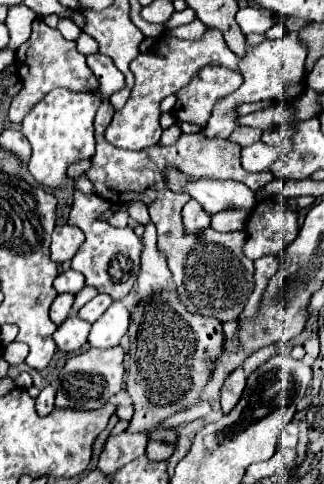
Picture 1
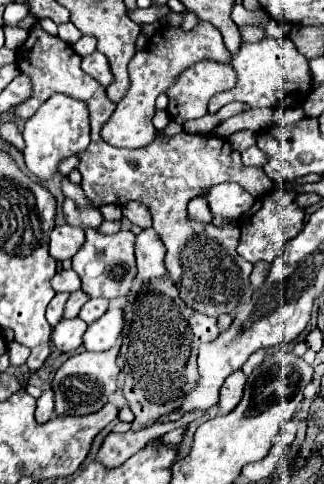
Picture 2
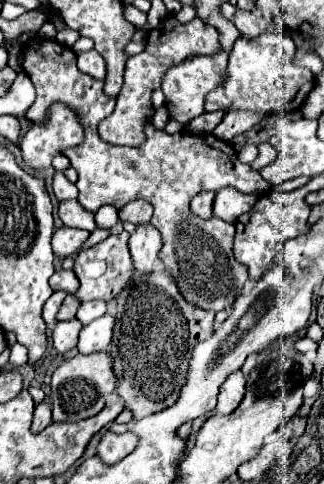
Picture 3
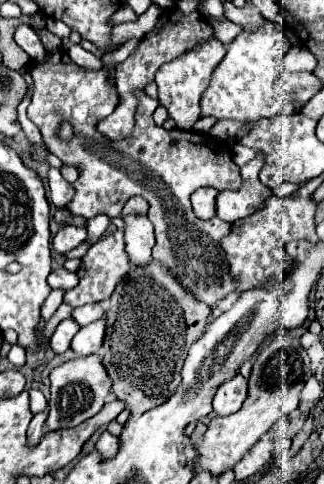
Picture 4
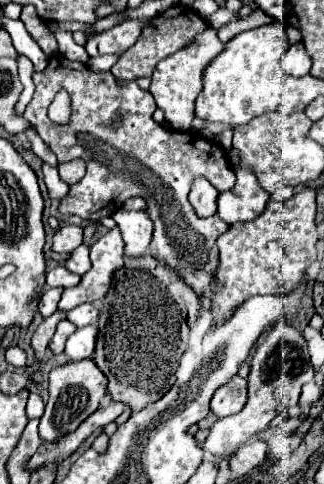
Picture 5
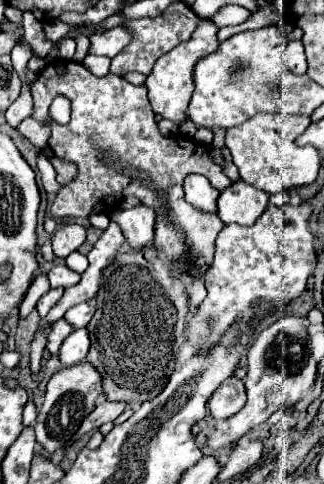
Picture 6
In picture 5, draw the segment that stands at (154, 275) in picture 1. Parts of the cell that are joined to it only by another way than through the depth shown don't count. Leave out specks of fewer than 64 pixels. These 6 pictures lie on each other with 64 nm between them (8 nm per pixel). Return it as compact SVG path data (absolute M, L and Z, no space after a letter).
M118 210L112 214L112 218L122 232L122 238L126 244L126 256L144 256L152 240L152 220L148 212Z

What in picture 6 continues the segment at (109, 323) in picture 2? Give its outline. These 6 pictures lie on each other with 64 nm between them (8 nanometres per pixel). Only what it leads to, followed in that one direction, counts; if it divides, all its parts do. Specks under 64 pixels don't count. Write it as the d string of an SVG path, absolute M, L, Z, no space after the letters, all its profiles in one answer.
M74 330L66 340L64 344L60 346L58 350L58 360L62 362L62 366L74 366L78 364L80 360L86 358L88 354L88 348L90 348L90 338L88 338L88 330Z

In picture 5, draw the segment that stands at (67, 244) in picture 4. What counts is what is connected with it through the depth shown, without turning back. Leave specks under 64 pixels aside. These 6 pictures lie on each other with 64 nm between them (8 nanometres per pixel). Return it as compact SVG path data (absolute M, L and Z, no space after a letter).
M66 224L66 226L62 226L62 228L56 230L52 250L58 252L58 254L70 254L70 252L76 250L82 242L84 242L84 228L82 228L82 226Z

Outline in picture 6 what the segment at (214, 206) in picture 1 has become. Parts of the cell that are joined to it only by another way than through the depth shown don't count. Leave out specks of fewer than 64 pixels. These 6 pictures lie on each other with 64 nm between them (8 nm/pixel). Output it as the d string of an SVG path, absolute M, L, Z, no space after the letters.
M238 180L220 192L218 198L218 216L224 224L240 224L252 226L256 218L266 210L268 194L248 186L246 182Z

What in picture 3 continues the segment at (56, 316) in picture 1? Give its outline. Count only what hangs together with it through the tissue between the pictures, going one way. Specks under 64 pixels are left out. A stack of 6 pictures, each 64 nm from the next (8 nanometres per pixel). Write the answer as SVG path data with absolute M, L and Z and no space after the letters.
M54 292L46 300L46 304L44 304L44 322L46 322L48 330L54 330L54 326L56 326L56 312L62 306L64 298L66 298L66 292Z

